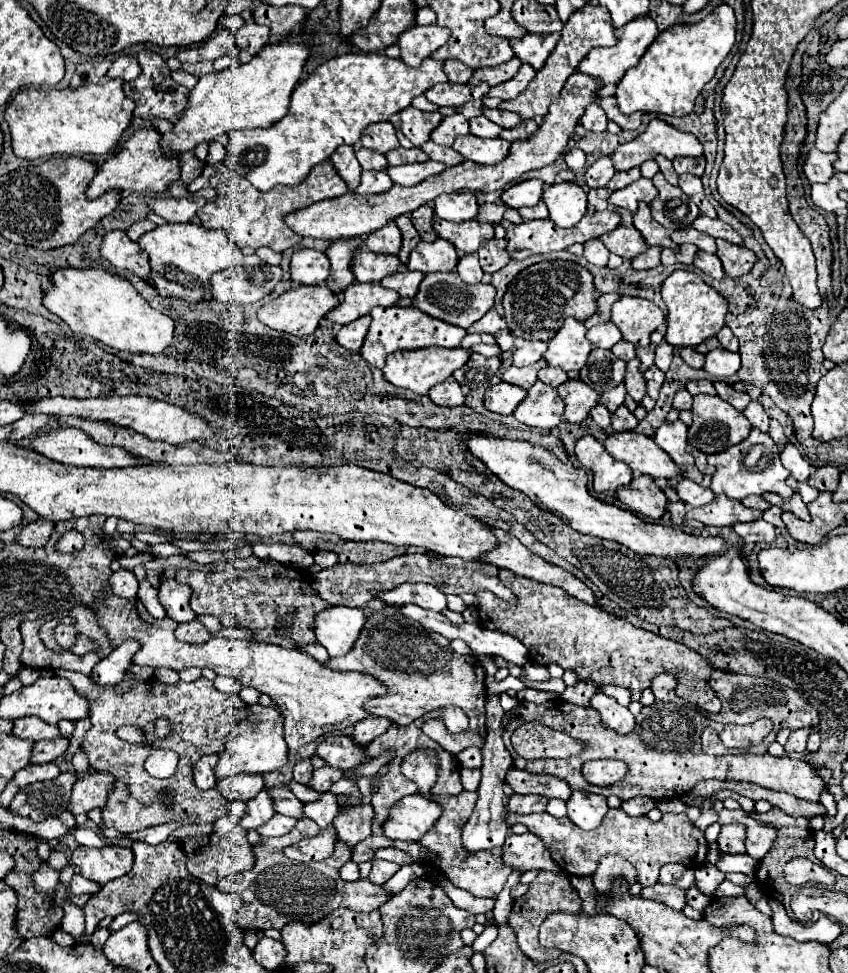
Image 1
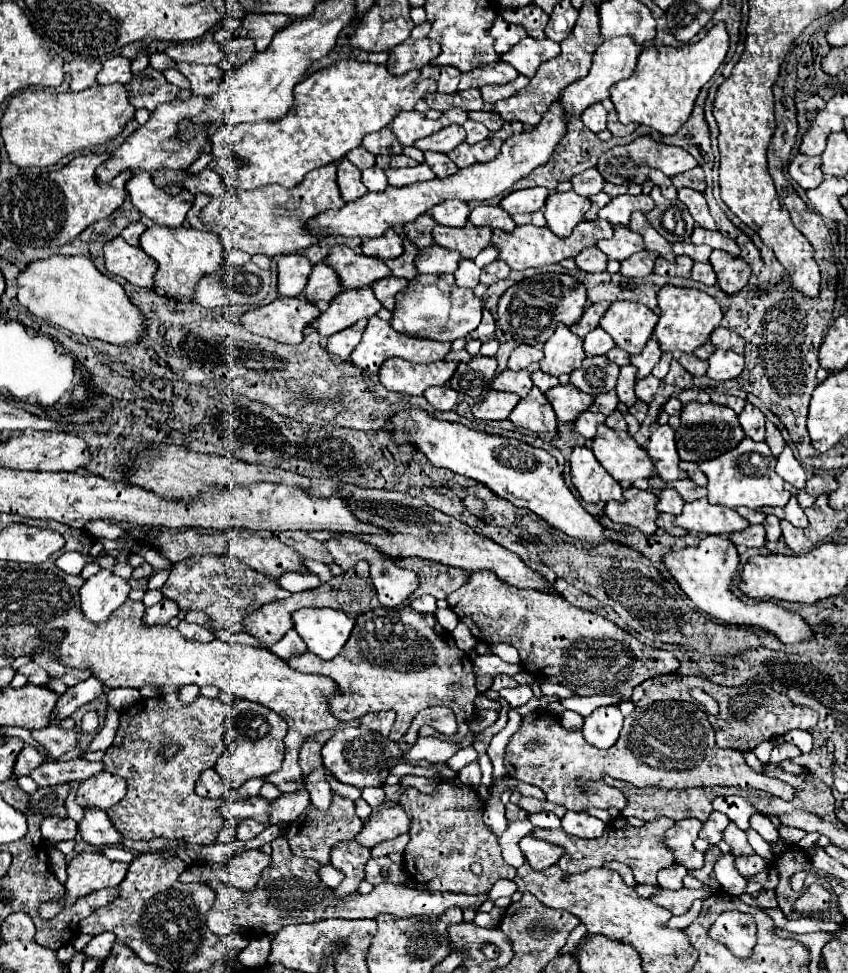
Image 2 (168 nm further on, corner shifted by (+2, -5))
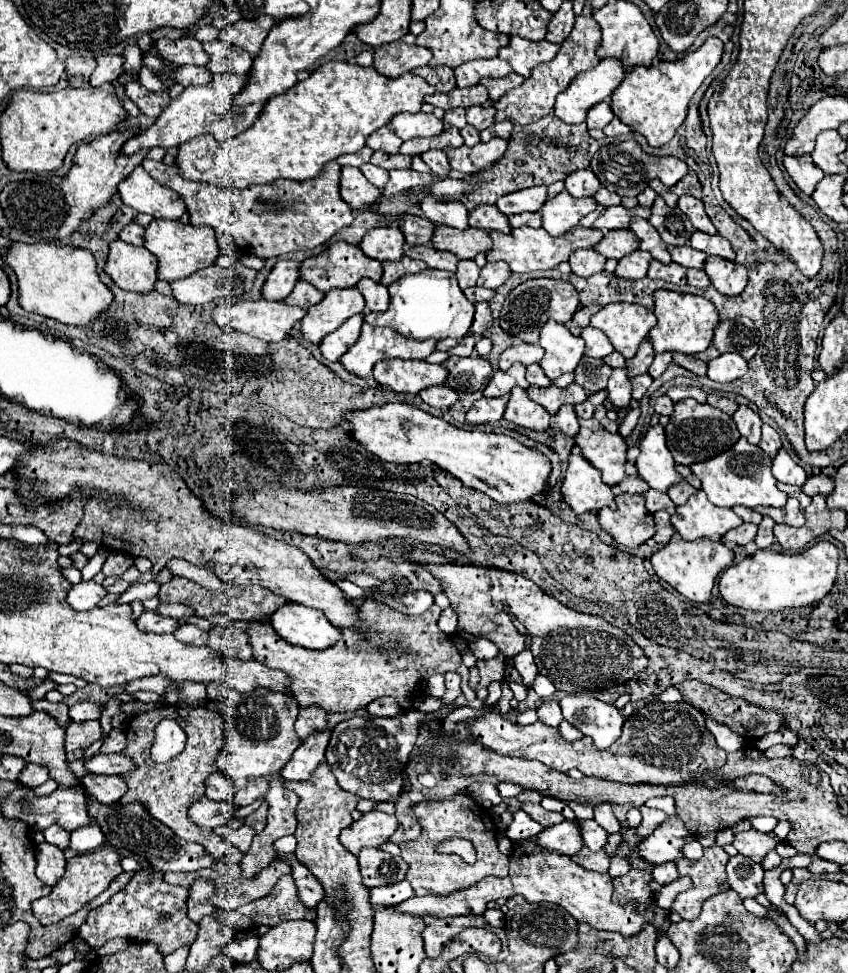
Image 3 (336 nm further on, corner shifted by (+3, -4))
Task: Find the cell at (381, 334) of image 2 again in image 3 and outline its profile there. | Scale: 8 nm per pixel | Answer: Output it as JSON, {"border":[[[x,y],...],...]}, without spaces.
{"border":[[[363,324],[359,340],[339,358],[339,362],[353,374],[367,378],[373,366],[385,358],[427,358],[435,350],[437,340],[409,340],[395,330]]]}

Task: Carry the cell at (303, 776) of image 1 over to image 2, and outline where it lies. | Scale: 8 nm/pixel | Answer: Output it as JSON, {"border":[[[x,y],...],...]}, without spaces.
{"border":[[[316,735],[306,739],[306,743],[302,743],[302,747],[300,747],[300,767],[302,767],[304,775],[308,775],[310,771],[314,771],[322,765],[320,751],[322,751],[322,743],[316,741]]]}

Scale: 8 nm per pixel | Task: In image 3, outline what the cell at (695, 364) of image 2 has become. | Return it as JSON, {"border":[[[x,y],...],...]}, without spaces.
{"border":[[[675,352],[673,354],[673,362],[683,366],[683,368],[687,368],[693,374],[699,374],[699,376],[705,376],[705,372],[707,372],[707,362],[699,360],[699,358],[691,356],[691,354],[679,354],[679,352]]]}

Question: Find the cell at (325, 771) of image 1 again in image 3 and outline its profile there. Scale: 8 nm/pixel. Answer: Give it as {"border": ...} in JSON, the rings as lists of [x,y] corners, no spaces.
{"border":[[[265,802],[253,814],[245,818],[245,824],[251,826],[255,832],[261,832],[265,828],[265,822],[267,822],[267,804]]]}

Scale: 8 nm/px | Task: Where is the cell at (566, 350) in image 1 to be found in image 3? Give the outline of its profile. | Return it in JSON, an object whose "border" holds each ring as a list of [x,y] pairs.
{"border":[[[547,322],[547,326],[541,328],[539,344],[545,350],[545,356],[539,366],[551,380],[559,378],[565,372],[573,372],[585,350],[581,336],[569,334],[567,326],[559,322]]]}

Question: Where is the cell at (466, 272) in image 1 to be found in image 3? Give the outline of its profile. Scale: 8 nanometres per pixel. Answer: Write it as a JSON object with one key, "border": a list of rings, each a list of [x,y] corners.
{"border":[[[459,260],[459,266],[457,266],[457,272],[455,274],[457,274],[459,286],[465,290],[465,288],[477,284],[479,266],[475,264],[475,260]]]}

